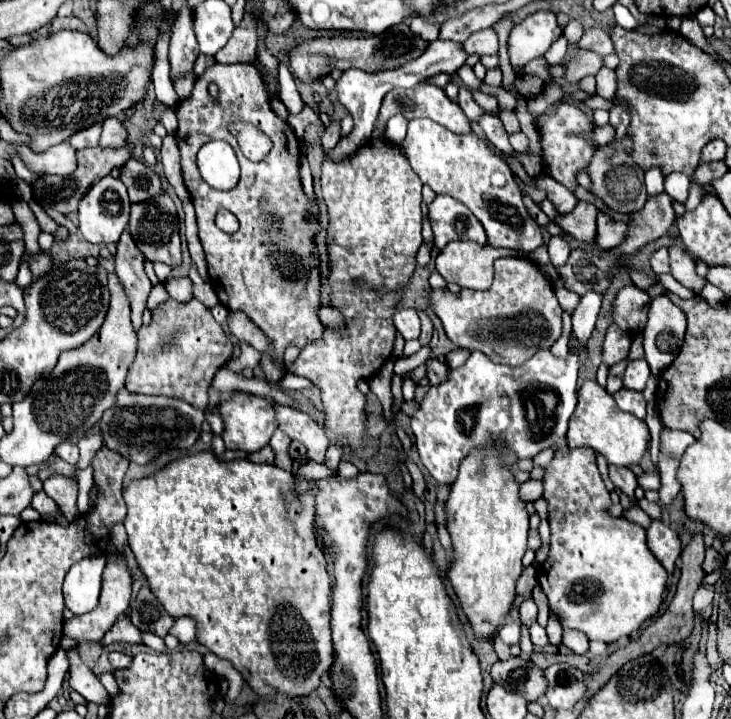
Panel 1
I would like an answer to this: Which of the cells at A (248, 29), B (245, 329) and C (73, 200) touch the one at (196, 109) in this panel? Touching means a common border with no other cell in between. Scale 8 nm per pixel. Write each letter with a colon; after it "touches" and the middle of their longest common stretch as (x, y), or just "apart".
A: touches (235, 63)
B: touches (256, 326)
C: apart

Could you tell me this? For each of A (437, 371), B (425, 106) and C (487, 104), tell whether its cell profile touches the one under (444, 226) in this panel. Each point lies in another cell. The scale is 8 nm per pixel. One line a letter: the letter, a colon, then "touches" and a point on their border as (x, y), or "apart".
A: apart
B: apart
C: apart

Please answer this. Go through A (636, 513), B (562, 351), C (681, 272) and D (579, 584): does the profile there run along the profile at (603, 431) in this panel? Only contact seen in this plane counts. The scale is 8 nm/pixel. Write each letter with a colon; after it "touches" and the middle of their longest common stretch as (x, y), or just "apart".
A: apart
B: apart
C: apart
D: touches (584, 446)

